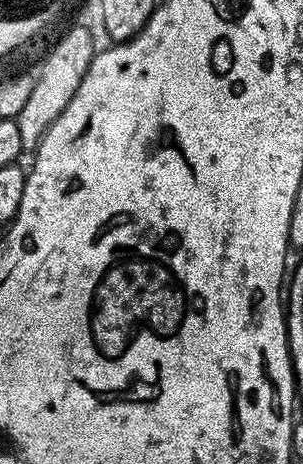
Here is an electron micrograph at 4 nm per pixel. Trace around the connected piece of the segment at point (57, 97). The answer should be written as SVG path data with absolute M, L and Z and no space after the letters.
M74 27L54 48L50 51L50 56L42 63L42 72L37 72L32 97L28 97L24 109L20 109L17 121L20 125L20 141L23 148L37 148L38 142L44 137L46 130L64 113L64 105L72 101L72 93L80 89L80 81L88 69L88 65L96 54L94 39L82 27Z

